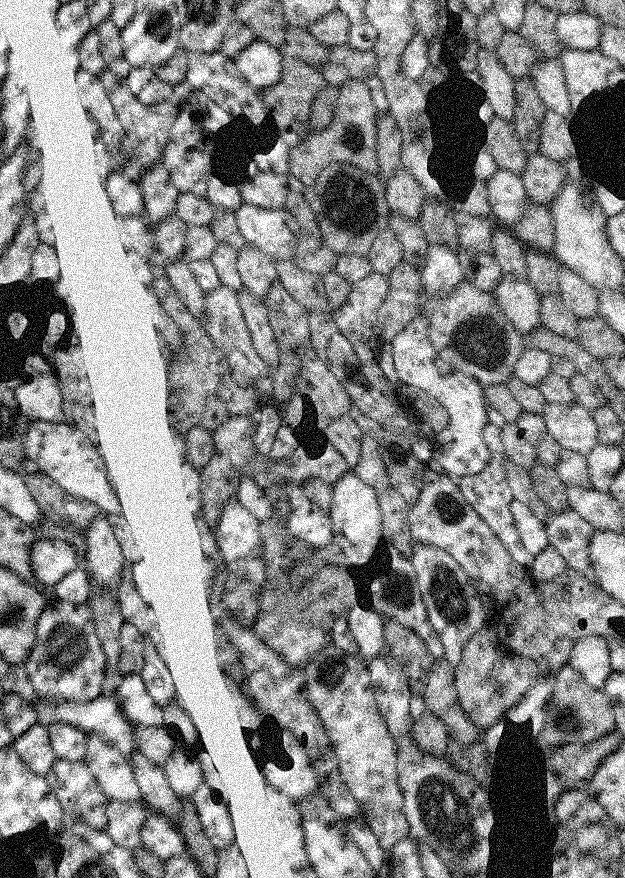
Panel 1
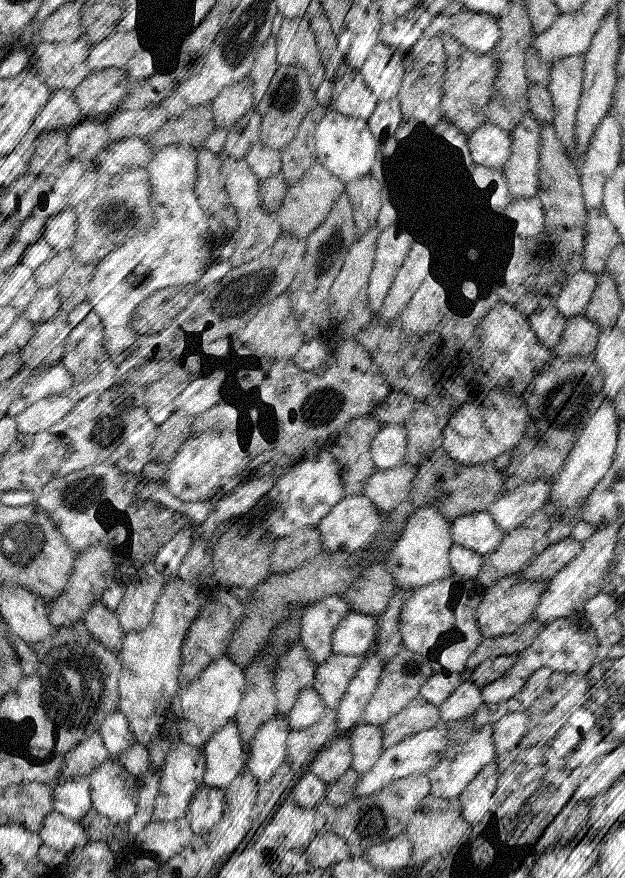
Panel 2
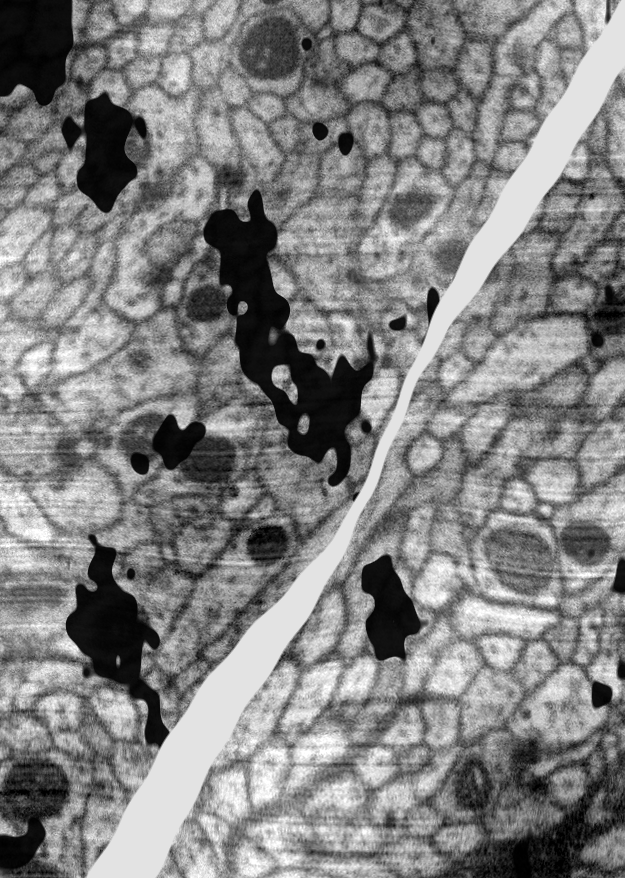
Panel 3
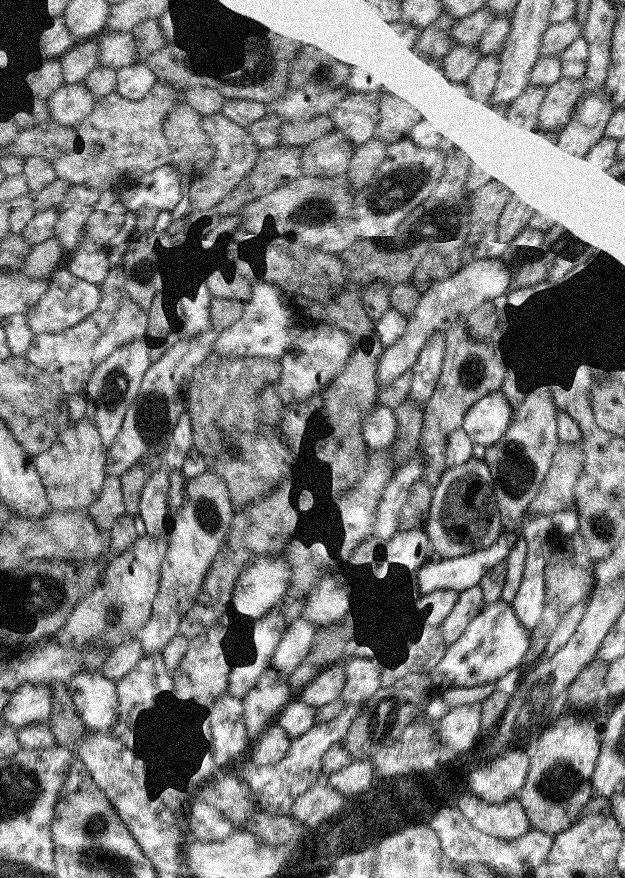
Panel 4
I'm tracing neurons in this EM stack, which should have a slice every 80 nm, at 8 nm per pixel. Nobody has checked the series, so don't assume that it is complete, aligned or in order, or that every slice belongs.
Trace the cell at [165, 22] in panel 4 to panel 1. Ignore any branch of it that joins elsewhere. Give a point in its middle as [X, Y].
[403, 195]

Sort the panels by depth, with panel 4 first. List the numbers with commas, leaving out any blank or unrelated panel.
4, 3, 1, 2

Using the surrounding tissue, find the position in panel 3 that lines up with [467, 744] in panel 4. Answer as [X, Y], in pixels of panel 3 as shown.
[571, 807]

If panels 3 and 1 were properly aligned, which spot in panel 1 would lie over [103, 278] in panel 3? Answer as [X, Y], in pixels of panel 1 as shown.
[484, 446]

